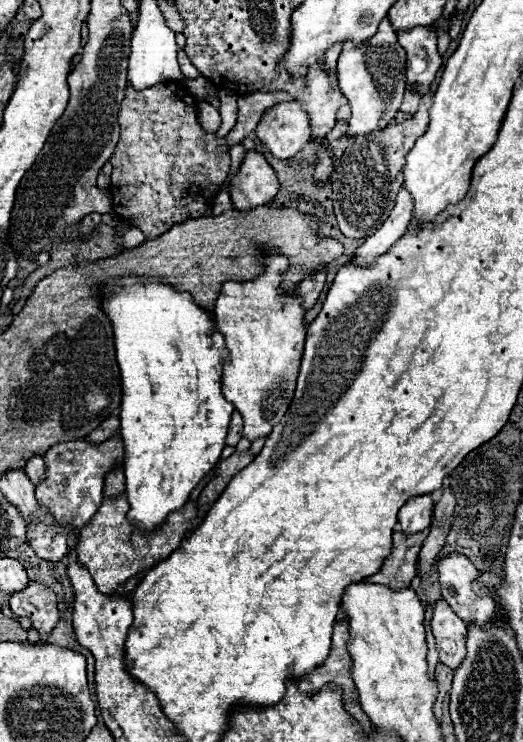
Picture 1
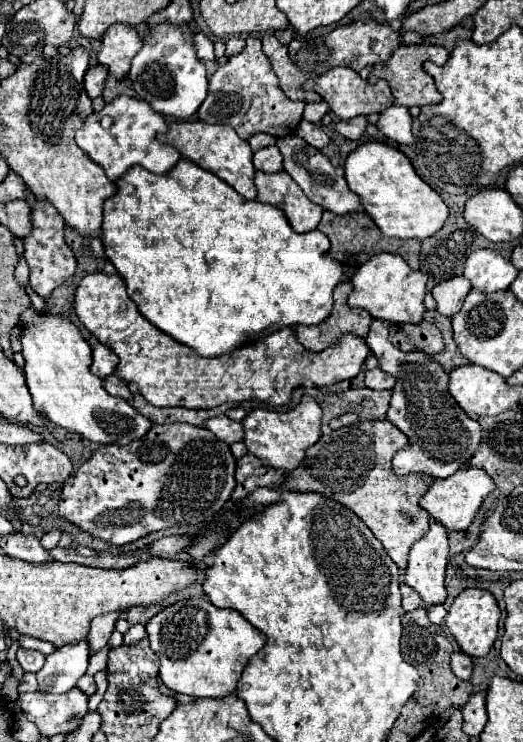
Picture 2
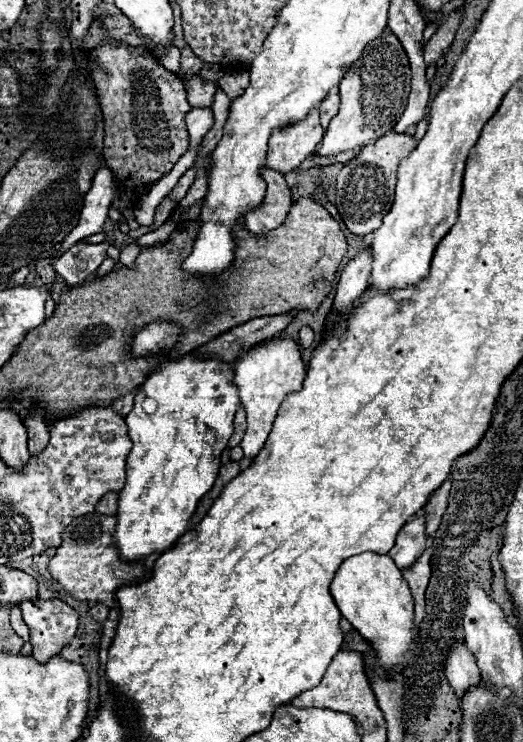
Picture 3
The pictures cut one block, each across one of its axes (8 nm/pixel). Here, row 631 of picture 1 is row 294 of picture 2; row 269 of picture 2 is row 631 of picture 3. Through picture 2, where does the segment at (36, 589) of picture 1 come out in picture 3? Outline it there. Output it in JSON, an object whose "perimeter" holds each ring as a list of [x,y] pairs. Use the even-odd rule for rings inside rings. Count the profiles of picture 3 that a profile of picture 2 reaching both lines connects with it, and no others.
{"perimeter":[[[24,600],[20,604],[22,608],[22,616],[26,626],[30,628],[30,644],[34,646],[32,656],[38,662],[48,662],[52,656],[58,656],[60,650],[74,638],[76,628],[78,628],[78,614],[74,608],[70,608],[66,602],[62,600]]]}

